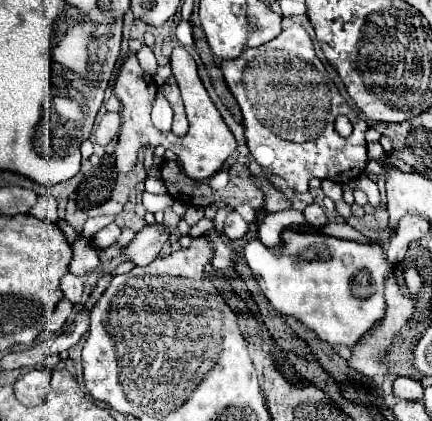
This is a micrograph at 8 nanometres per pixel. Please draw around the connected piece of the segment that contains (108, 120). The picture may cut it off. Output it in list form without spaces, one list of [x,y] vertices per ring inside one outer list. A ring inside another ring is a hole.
[[[105,113],[97,131],[95,131],[95,139],[99,145],[107,145],[113,137],[117,137],[121,127],[121,117],[119,113]]]

